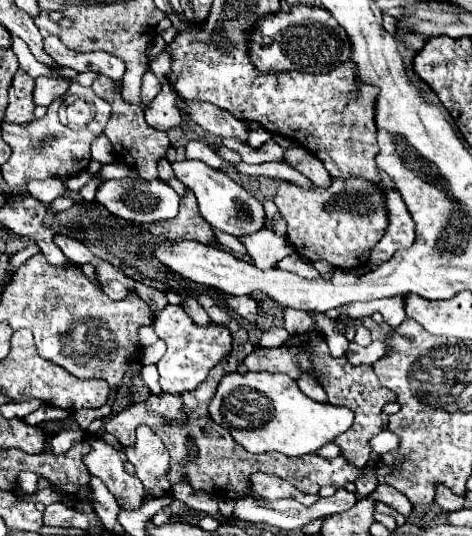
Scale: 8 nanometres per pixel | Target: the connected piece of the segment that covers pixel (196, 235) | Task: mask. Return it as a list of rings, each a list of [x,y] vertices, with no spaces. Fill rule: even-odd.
[[[188,193],[184,199],[180,199],[180,213],[176,219],[160,221],[154,225],[144,225],[146,239],[148,241],[186,241],[194,239],[198,243],[214,243],[214,235],[210,231],[210,225],[198,215],[196,199],[192,193]]]

